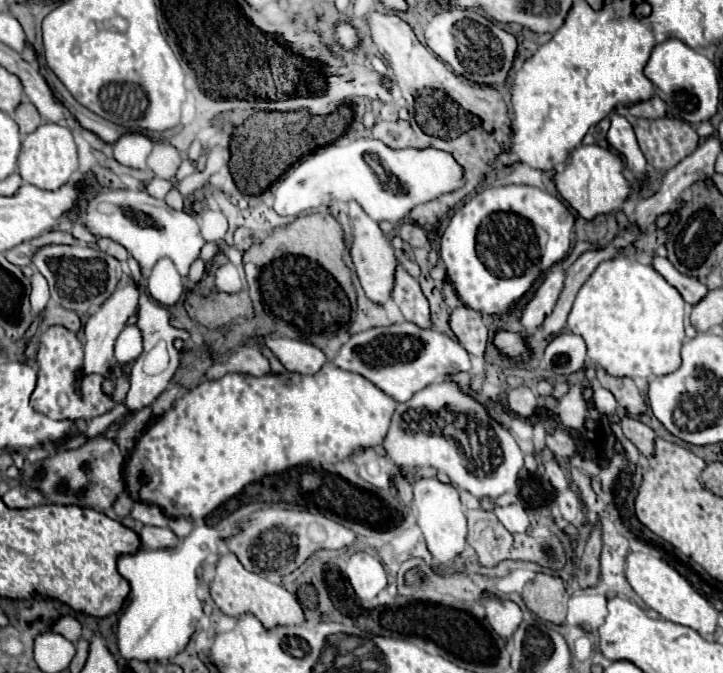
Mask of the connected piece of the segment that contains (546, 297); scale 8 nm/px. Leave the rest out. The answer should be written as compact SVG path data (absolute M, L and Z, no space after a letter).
M550 268L550 272L544 274L544 280L540 288L534 294L534 300L530 300L522 312L520 324L526 332L536 332L542 324L542 320L552 312L562 288L564 288L566 272L560 268Z

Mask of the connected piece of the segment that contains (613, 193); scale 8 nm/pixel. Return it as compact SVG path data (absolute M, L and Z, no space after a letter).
M582 144L572 152L566 170L554 176L554 182L560 196L564 196L564 200L584 220L594 220L598 214L610 214L614 210L622 210L624 202L634 194L634 186L626 180L624 170L626 170L626 162L614 150L598 144L590 144L590 146Z

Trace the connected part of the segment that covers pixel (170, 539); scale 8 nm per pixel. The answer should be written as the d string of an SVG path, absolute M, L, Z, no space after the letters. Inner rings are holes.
M142 526L136 534L146 548L166 548L170 544L178 544L178 538L174 536L174 532L170 528Z

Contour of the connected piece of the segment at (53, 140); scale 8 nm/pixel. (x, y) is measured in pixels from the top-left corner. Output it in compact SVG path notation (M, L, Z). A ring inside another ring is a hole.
M42 124L32 134L24 136L22 150L18 156L20 176L26 184L42 190L58 190L70 182L72 174L78 170L78 154L72 132L58 124Z

